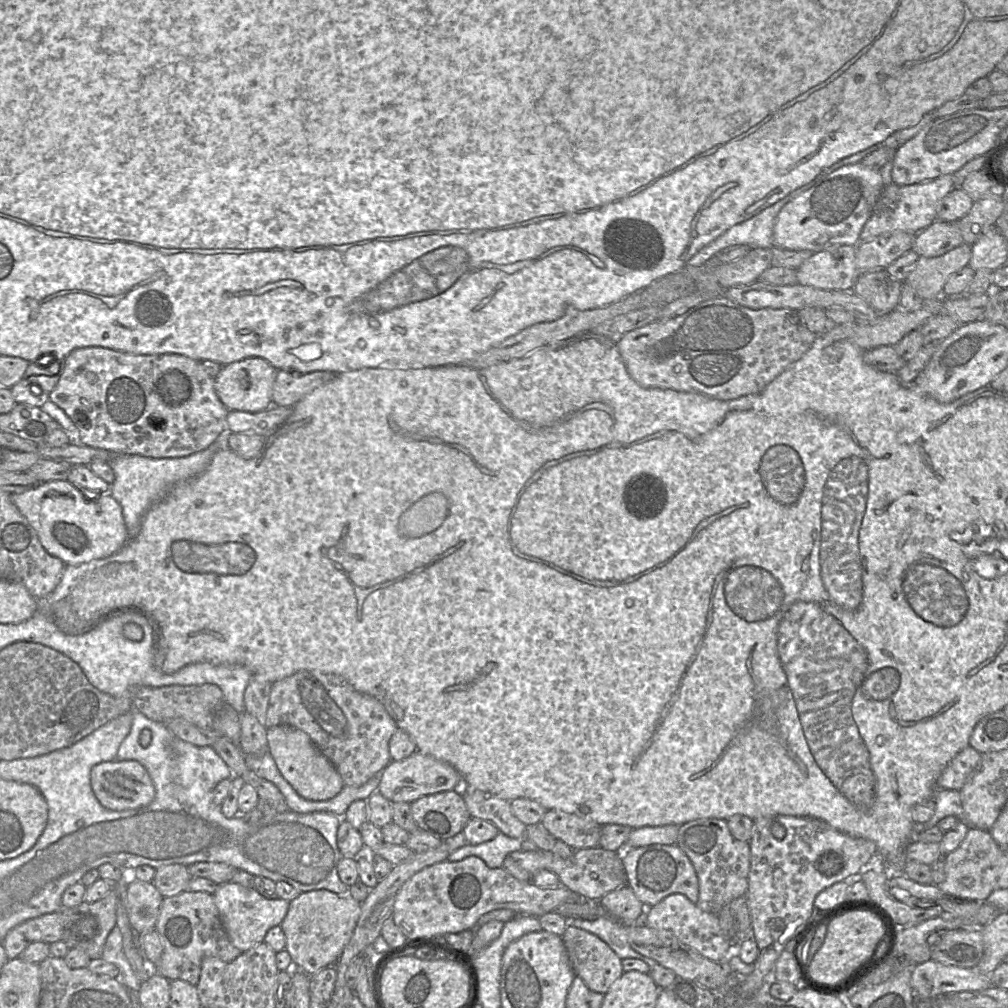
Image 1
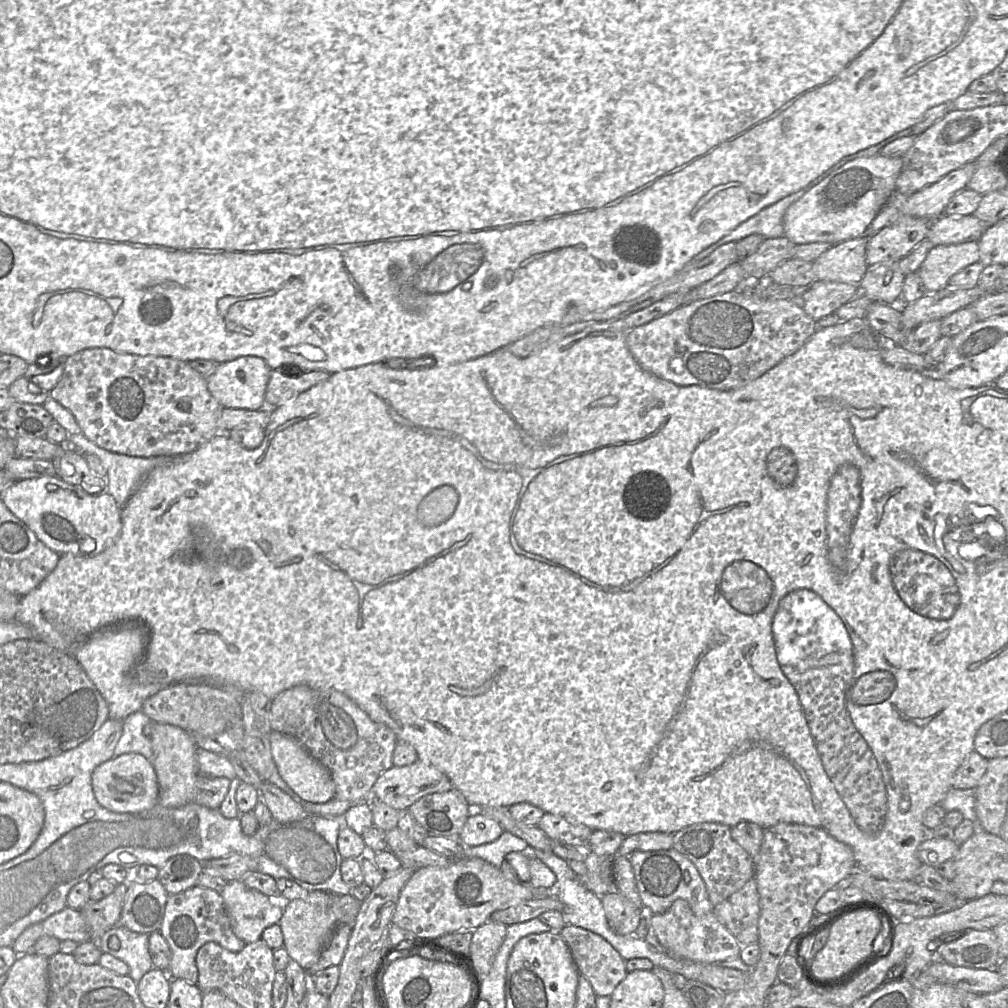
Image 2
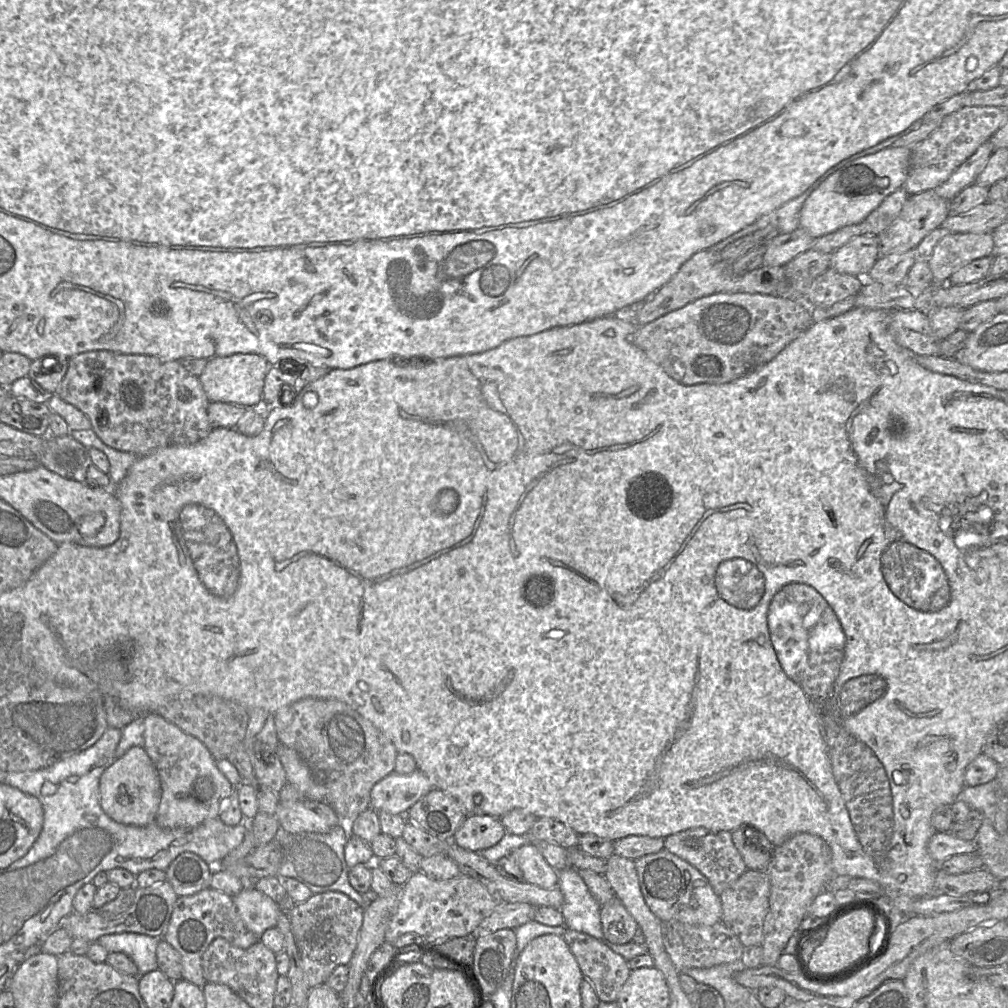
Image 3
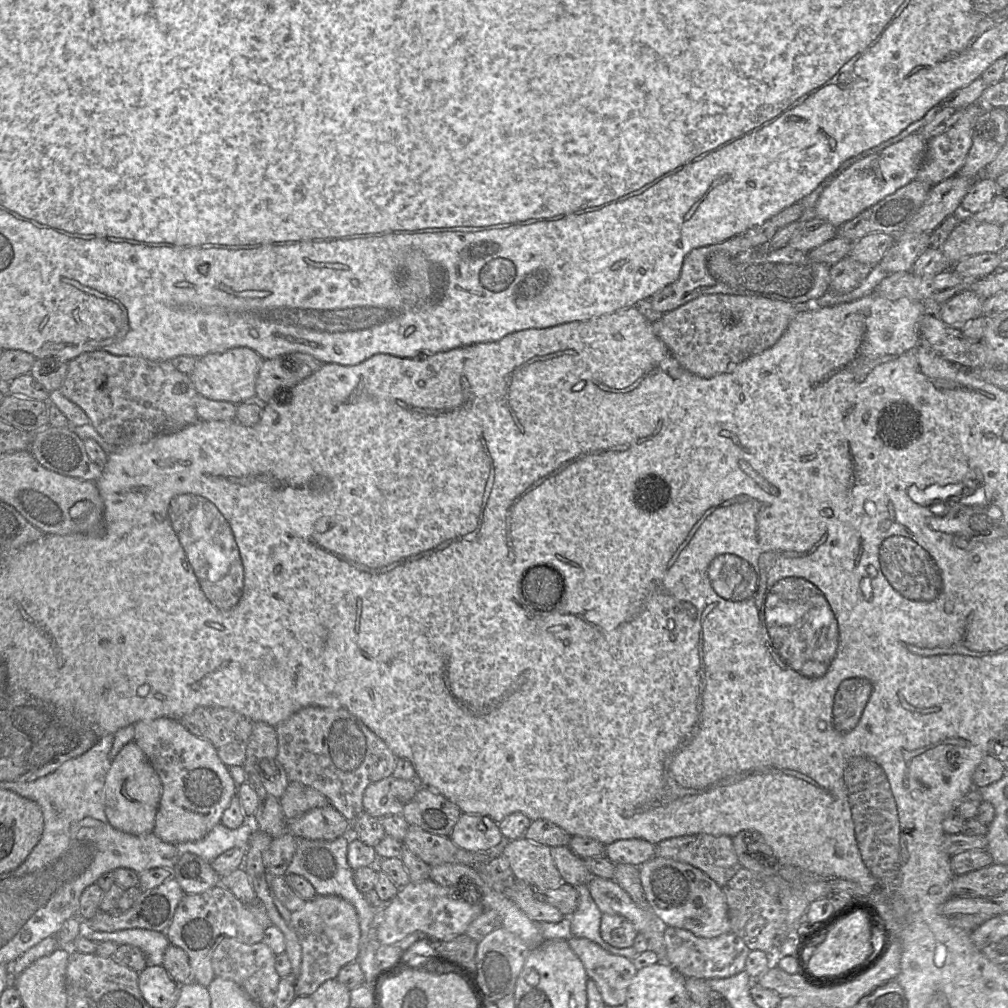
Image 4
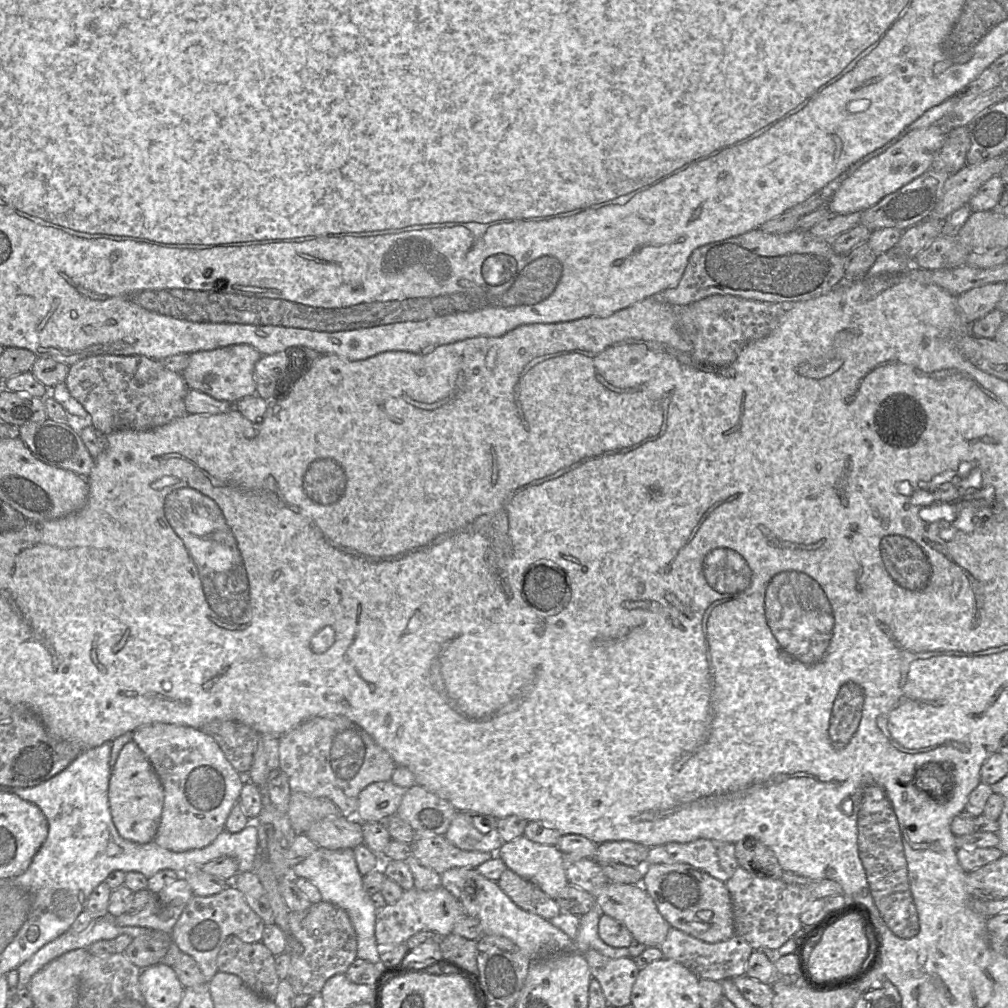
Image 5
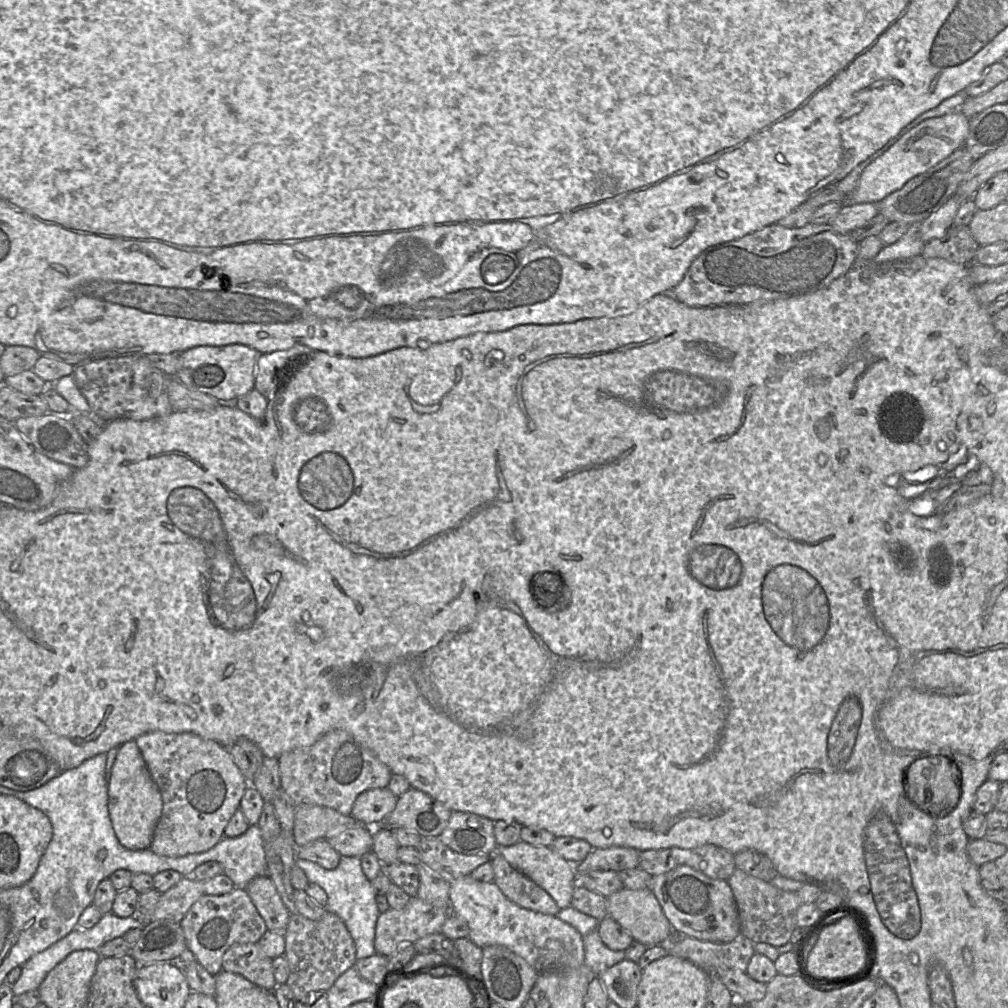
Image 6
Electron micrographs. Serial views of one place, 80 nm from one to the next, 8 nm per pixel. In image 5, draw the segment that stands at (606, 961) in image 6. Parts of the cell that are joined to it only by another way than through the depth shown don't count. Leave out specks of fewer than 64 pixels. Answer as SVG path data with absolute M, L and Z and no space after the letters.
M594 906L588 913L580 916L580 923L575 938L575 951L583 953L593 949L609 958L618 959L629 957L628 948L611 947L604 943L598 934L598 924L602 912Z

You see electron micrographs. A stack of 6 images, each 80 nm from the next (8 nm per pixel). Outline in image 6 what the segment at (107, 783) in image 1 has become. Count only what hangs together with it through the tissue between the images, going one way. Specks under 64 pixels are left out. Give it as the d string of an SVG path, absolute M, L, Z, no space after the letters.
M134 740L119 747L108 783L108 811L115 835L123 847L129 850L150 847L162 814L162 796Z

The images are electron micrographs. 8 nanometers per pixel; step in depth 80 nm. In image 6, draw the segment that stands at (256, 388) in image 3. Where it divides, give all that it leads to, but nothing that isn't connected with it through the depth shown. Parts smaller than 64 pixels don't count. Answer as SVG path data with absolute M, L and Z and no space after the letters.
M242 344L197 346L179 353L175 378L185 387L214 396L219 402L234 405L237 398L248 394L255 386L255 370L262 353Z

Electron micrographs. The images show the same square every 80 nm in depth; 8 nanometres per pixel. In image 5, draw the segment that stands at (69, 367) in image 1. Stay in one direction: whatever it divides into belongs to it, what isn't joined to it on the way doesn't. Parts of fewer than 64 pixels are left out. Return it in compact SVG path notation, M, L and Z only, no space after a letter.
M93 355L70 366L66 386L90 414L90 425L103 435L116 430L150 430L188 414L185 397L190 389L181 373L141 355Z

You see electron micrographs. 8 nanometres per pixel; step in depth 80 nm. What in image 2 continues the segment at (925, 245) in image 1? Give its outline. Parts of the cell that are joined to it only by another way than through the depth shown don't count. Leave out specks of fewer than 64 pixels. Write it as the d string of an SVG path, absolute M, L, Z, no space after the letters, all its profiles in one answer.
M943 214L930 222L927 239L934 246L978 241L987 228L987 225L974 214L965 216Z

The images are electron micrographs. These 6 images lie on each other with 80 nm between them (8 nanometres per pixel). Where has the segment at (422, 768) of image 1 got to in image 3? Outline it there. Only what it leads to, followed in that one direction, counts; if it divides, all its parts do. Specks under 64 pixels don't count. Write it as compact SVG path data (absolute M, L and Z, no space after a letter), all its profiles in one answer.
M418 769L404 775L392 772L372 787L370 805L377 812L406 816L409 808L433 788L429 778Z

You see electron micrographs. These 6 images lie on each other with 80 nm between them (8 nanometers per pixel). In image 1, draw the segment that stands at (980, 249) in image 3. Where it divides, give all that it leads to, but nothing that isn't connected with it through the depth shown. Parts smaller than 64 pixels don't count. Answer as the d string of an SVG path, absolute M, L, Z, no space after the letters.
M962 244L936 257L920 256L904 281L923 299L940 299L948 277L969 265L972 246Z

